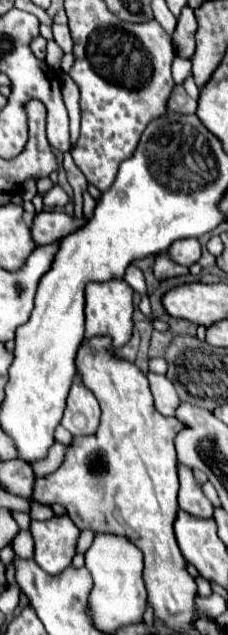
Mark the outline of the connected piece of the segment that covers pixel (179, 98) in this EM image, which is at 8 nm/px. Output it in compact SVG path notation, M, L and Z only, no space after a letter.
M177 85L175 89L173 89L173 95L171 95L171 99L169 99L169 105L167 105L171 111L181 111L179 107L183 107L183 113L195 113L195 109L197 109L197 101L193 101L189 95L187 95L187 91L181 87L181 85Z

